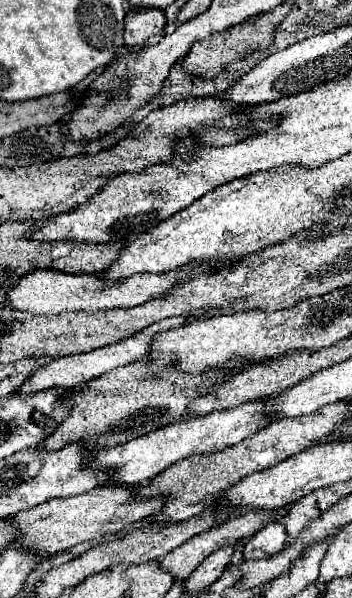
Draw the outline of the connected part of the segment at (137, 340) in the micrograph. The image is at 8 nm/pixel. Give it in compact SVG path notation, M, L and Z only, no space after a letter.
M165 319L161 323L153 323L149 325L145 331L129 337L129 339L123 339L121 343L115 343L115 345L109 345L109 347L99 347L97 351L87 351L87 353L77 353L77 355L67 355L67 357L61 357L61 359L53 359L49 363L45 363L43 367L39 367L37 371L33 371L23 383L21 387L17 389L19 395L31 395L31 393L39 393L39 391L47 391L47 389L55 389L55 387L63 387L63 389L73 389L81 383L87 383L89 379L95 379L95 377L101 377L103 373L107 371L113 371L121 365L129 365L133 361L139 361L143 359L147 353L149 353L149 343L153 341L153 335L155 333L161 333L161 331L169 331L177 325L185 325L187 319Z

